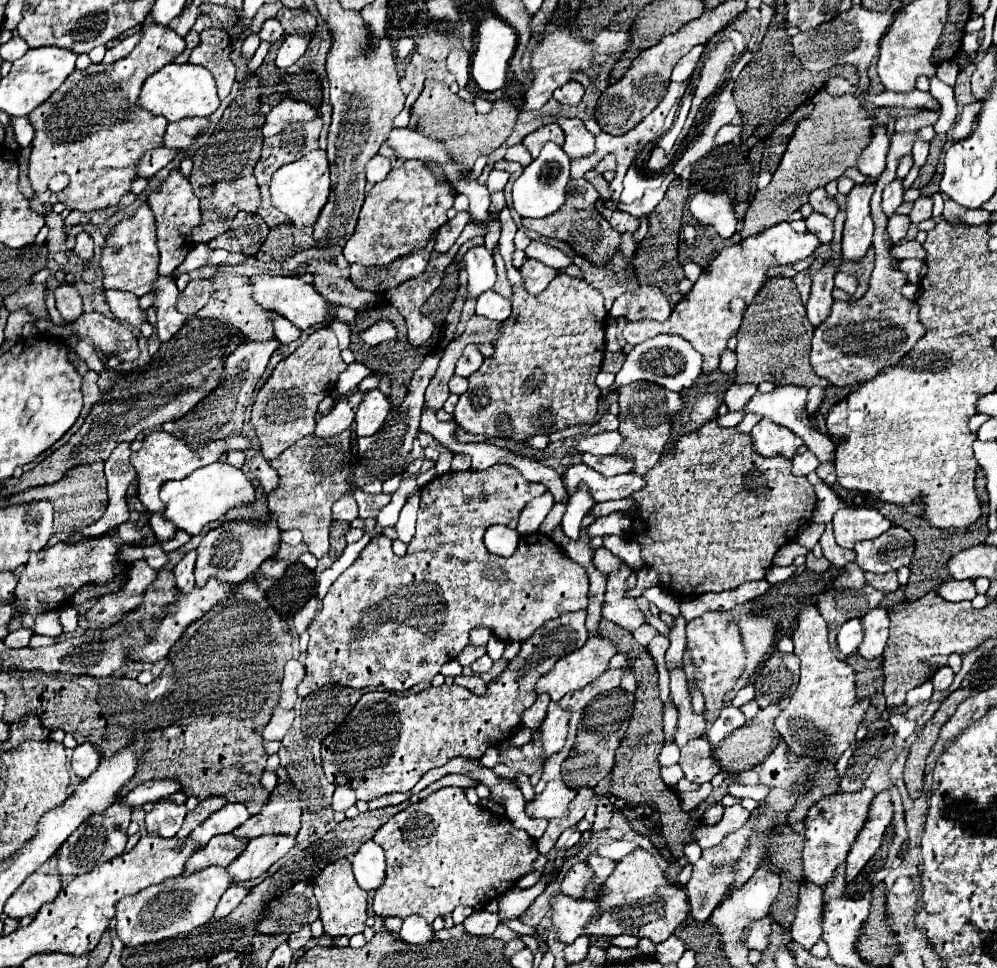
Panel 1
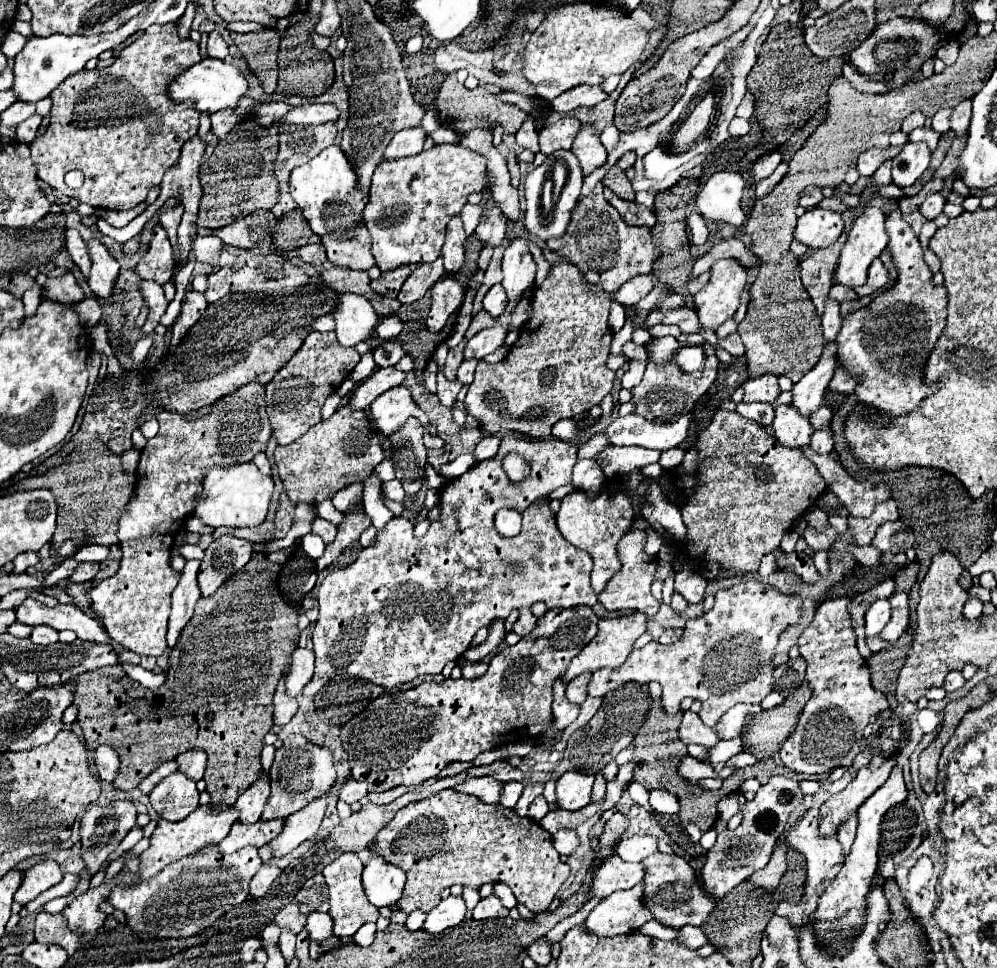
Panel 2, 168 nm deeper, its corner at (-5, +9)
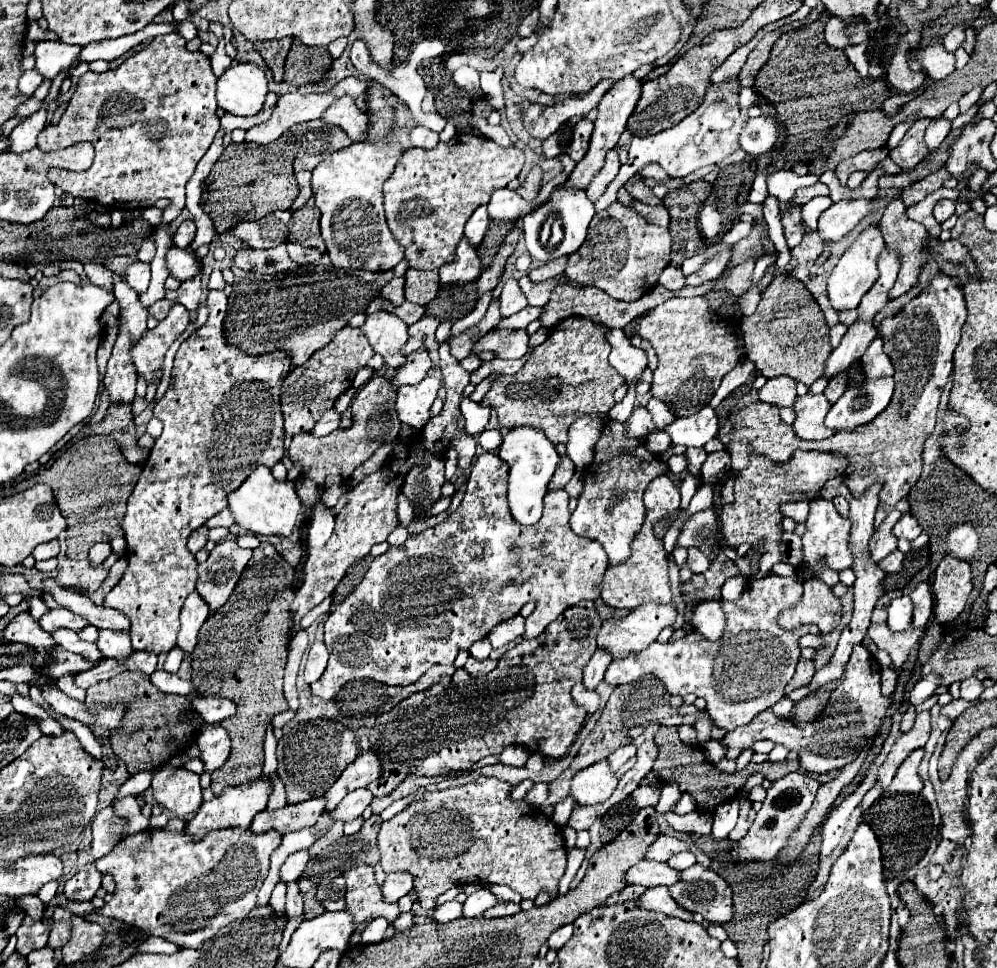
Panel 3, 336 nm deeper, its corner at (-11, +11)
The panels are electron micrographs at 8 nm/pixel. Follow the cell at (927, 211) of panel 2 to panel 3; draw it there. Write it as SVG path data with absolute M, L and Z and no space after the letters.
M940 199L936 205L934 205L934 217L938 223L944 223L948 217L954 215L954 201L950 199Z

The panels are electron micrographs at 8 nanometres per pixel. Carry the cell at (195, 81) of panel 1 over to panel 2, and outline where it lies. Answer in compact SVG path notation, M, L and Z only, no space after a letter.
M204 57L200 63L184 69L180 75L176 75L168 87L166 87L166 93L172 101L176 103L184 103L184 101L192 101L194 103L194 109L200 111L200 113L214 113L214 111L220 111L220 109L228 109L228 107L236 107L238 99L246 93L248 89L248 81L244 79L244 75L220 61L220 59L212 59L212 57Z

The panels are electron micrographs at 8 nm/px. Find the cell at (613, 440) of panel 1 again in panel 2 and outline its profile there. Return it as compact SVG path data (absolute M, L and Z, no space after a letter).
M632 413L626 417L616 417L614 423L606 427L606 437L610 445L638 445L638 447L648 447L648 449L672 449L678 447L690 429L692 415L680 417L676 423L668 425L656 425L646 421L644 417Z

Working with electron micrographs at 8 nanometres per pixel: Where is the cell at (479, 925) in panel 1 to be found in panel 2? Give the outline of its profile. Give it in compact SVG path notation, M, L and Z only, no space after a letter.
M496 895L480 899L478 905L472 909L472 919L500 919L508 917L508 909L500 903Z

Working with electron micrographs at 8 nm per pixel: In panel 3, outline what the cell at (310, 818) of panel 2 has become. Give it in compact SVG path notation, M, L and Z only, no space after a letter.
M372 749L360 753L360 757L356 757L356 761L352 765L348 765L348 769L344 769L344 773L336 781L336 785L332 785L332 789L328 789L328 795L324 795L328 801L328 811L332 811L350 791L368 787L380 775L382 775L382 763L376 757L376 753Z

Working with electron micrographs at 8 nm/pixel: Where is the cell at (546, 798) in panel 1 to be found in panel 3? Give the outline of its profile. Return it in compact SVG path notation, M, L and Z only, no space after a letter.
M608 759L582 769L572 779L572 797L580 805L596 805L606 801L618 785L618 777L612 773Z

